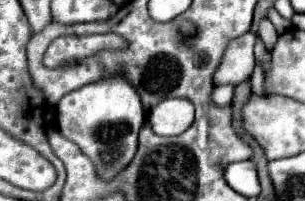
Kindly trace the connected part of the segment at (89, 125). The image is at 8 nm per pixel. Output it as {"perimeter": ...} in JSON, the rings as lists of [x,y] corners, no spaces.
{"perimeter":[[[107,76],[65,94],[57,104],[57,124],[61,134],[81,146],[93,160],[97,172],[109,180],[123,170],[137,152],[137,134],[145,122],[145,112],[135,86],[125,76]]]}

